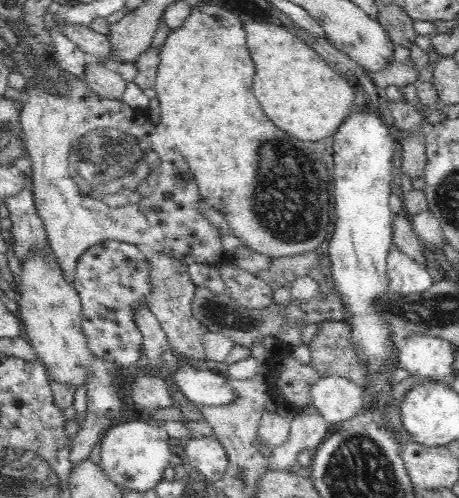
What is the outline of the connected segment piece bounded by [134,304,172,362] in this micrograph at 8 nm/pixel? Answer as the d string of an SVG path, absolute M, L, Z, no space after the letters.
M146 304L136 308L134 322L136 322L138 330L142 332L144 352L146 352L146 356L148 356L150 362L156 362L156 358L158 358L164 350L170 350L170 348L172 348L172 346L168 344L166 332L162 330L162 324L160 324L158 318L148 310Z

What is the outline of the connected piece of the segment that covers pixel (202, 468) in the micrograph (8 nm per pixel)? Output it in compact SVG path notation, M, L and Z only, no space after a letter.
M192 436L184 448L184 460L194 466L208 482L222 480L228 470L228 454L216 438Z

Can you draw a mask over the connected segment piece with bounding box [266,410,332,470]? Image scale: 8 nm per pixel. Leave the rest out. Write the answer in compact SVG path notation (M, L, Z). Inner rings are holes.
M318 410L310 414L300 412L292 420L288 444L280 448L272 448L272 454L266 456L266 462L274 470L290 470L296 466L296 454L300 454L300 450L316 452L318 444L326 440L330 434L332 434L332 426L330 422L324 420L322 414L318 414Z

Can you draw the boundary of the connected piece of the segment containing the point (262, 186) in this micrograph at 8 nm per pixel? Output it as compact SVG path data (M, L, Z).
M200 4L198 8L194 8L190 12L188 22L180 30L174 30L168 36L166 46L160 52L160 66L158 66L158 78L156 78L154 90L158 92L162 122L170 130L170 134L174 138L174 144L178 146L178 152L182 154L182 158L186 160L186 166L190 168L192 176L196 178L202 202L222 214L222 218L226 220L232 236L238 238L244 248L256 250L256 252L266 254L270 258L284 258L284 256L294 256L294 254L320 252L320 244L326 240L326 232L328 232L328 224L330 224L330 198L332 198L332 196L328 196L330 192L328 192L328 186L326 186L328 184L326 166L320 160L314 158L314 152L306 146L306 142L300 142L296 138L290 140L288 134L284 134L282 130L272 126L272 122L268 122L268 118L264 116L260 104L256 102L256 98L254 98L254 94L250 90L252 76L254 76L254 62L252 62L252 58L248 54L248 48L246 48L246 34L242 30L242 22L232 12L228 12L224 8Z

